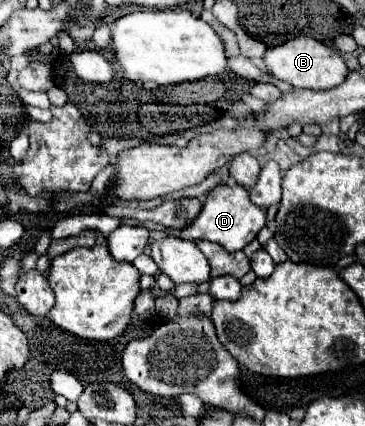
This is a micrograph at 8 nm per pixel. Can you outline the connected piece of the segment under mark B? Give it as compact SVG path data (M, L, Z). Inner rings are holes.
M297 36L281 46L269 48L263 56L267 72L287 84L291 84L293 88L311 88L311 90L329 90L335 88L337 84L341 84L347 76L347 66L343 62L343 58L339 56L339 52L335 52L333 48L325 46L323 42L309 38L309 36Z

